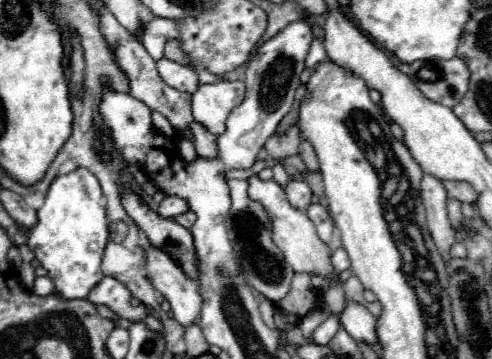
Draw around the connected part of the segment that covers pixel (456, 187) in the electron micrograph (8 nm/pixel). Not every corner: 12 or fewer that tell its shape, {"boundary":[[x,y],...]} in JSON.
{"boundary":[[444,182],[448,196],[476,202],[476,190],[468,182]]}

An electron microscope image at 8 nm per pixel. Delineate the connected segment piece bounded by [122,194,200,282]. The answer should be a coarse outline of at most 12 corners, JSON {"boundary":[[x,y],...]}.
{"boundary":[[124,194],[128,216],[190,280],[200,272],[192,232],[160,218],[136,194]]}

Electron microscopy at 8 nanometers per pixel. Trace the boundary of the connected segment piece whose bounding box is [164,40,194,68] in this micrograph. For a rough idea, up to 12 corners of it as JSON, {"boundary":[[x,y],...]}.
{"boundary":[[168,40],[164,56],[178,64],[194,68],[180,40]]}

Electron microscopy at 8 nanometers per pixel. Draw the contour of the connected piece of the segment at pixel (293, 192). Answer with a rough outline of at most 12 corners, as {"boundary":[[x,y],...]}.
{"boundary":[[304,180],[286,184],[288,202],[306,210],[312,202],[310,186]]}

